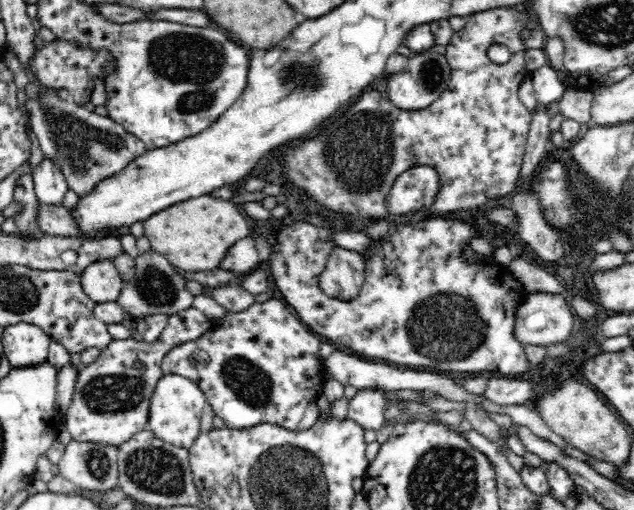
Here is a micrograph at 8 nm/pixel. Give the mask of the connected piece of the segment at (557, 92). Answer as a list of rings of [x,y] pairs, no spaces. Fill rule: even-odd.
[[[550,64],[531,72],[530,79],[534,93],[541,107],[546,107],[552,102],[559,102],[565,94],[565,83],[559,72]]]

